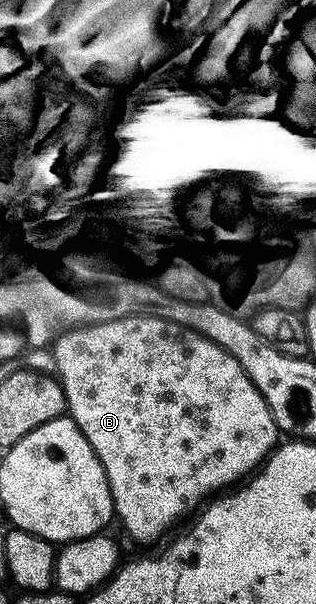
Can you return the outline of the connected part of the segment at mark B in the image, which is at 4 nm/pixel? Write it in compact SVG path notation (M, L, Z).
M129 316L123 320L113 320L107 324L92 324L85 328L76 328L62 333L52 345L54 364L58 367L57 379L62 382L62 389L66 392L66 406L69 419L80 426L84 438L96 450L104 470L108 474L108 482L114 499L114 515L117 523L126 527L126 532L138 544L154 544L177 520L186 515L197 513L211 498L233 489L250 479L267 460L270 459L275 448L279 447L280 429L268 402L256 390L252 378L244 374L244 366L232 358L216 342L208 342L208 338L188 332L185 328L176 326L167 320L157 320L147 316Z

